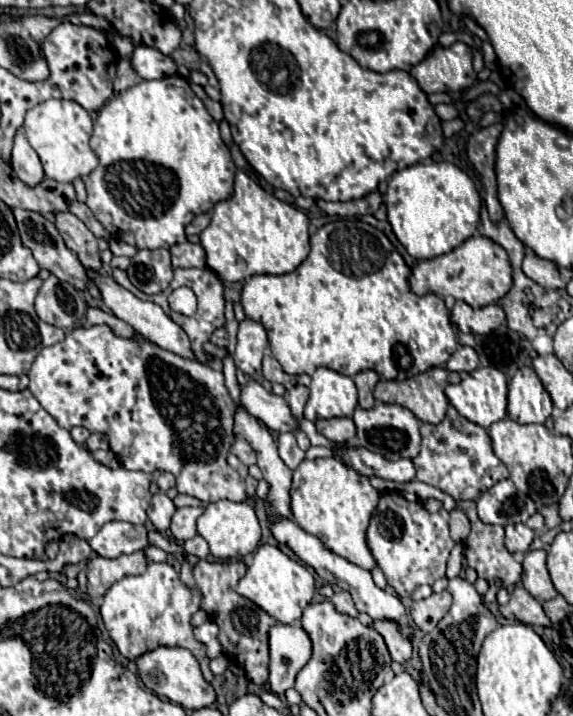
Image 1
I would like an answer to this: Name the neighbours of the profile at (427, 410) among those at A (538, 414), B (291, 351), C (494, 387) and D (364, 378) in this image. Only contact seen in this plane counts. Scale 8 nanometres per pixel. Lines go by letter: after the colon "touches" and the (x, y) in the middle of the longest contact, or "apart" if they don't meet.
A: apart
B: touches (411, 376)
C: touches (446, 395)
D: touches (374, 389)

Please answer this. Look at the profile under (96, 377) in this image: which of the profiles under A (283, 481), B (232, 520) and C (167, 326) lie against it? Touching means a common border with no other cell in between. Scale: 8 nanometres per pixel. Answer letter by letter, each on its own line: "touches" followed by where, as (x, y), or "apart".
A: touches (233, 423)
B: touches (230, 500)
C: touches (168, 350)

